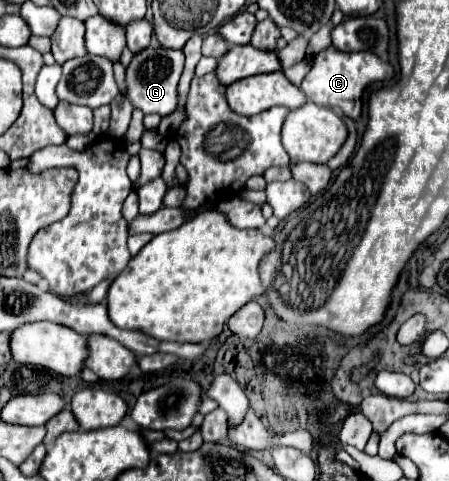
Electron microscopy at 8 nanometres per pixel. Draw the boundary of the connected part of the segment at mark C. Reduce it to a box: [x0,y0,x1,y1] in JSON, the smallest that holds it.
[301,46,393,120]

